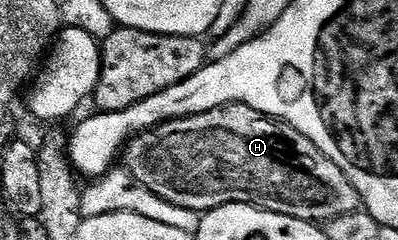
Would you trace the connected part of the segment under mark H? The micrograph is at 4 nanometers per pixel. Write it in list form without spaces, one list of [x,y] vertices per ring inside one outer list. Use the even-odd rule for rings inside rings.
[[[225,104],[223,107],[210,112],[195,114],[194,116],[181,116],[177,120],[168,120],[166,124],[160,124],[151,130],[141,132],[125,145],[123,167],[126,172],[132,174],[138,184],[151,190],[151,194],[163,198],[163,202],[171,202],[175,206],[186,208],[198,214],[210,212],[213,208],[221,208],[224,204],[250,204],[256,208],[271,209],[275,214],[283,214],[291,218],[324,222],[339,218],[343,214],[351,214],[362,207],[361,196],[355,190],[355,186],[351,186],[347,174],[343,174],[343,170],[339,170],[339,166],[335,166],[335,162],[331,162],[331,158],[327,158],[327,154],[323,154],[323,150],[319,150],[319,146],[315,146],[315,142],[311,142],[311,138],[299,134],[299,130],[295,130],[290,124],[278,122],[274,117],[265,116],[259,110],[246,104]]]

